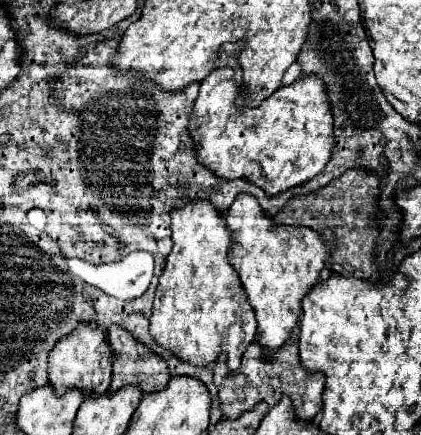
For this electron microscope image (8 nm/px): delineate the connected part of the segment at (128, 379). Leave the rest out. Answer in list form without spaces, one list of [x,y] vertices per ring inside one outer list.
[[[110,327],[108,331],[108,343],[112,349],[112,357],[114,357],[114,371],[112,371],[112,383],[110,383],[110,393],[126,387],[126,385],[138,385],[142,389],[142,393],[154,393],[154,391],[162,391],[168,381],[170,381],[170,373],[168,373],[168,365],[164,363],[164,359],[160,359],[158,355],[154,355],[148,347],[136,343],[132,339],[132,335],[128,331],[124,331],[122,327]]]

